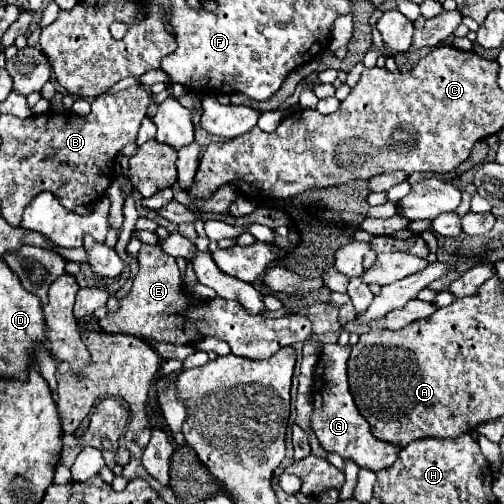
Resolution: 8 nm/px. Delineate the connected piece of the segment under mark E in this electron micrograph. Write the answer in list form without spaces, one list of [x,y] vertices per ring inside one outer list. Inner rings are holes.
[[[142,245],[138,253],[140,273],[132,281],[130,293],[120,299],[120,311],[108,313],[100,327],[106,333],[124,333],[146,341],[164,341],[174,345],[196,345],[206,337],[226,341],[234,355],[248,359],[268,359],[286,345],[306,343],[312,337],[308,317],[286,315],[272,319],[264,315],[246,315],[242,307],[222,297],[200,299],[184,289],[176,259],[162,251],[160,245]]]

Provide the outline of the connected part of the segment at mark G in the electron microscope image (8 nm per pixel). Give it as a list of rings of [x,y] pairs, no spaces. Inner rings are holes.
[[[334,343],[334,345],[324,345],[322,355],[318,357],[318,365],[314,371],[314,389],[312,389],[312,399],[314,399],[312,429],[316,431],[316,437],[326,451],[334,451],[344,459],[354,459],[360,467],[376,473],[390,467],[396,459],[396,453],[400,453],[402,447],[376,439],[368,427],[368,421],[358,413],[358,407],[348,389],[348,377],[346,377],[348,355],[350,355],[350,345],[342,347]]]

